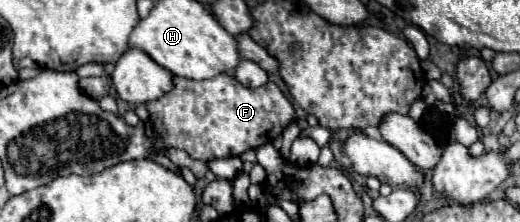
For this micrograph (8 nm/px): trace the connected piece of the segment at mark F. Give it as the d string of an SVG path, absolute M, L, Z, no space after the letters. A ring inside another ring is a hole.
M218 74L210 80L188 80L174 76L172 90L162 98L148 102L154 132L164 146L180 148L196 160L240 156L248 148L272 142L296 118L294 106L282 90L268 82L260 88L246 88L230 74Z

